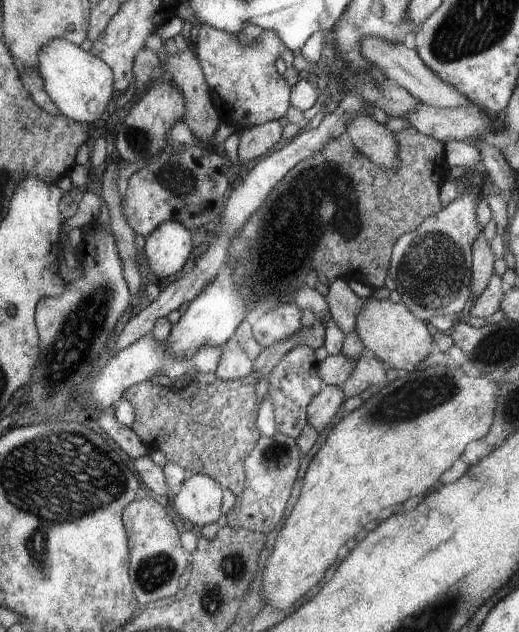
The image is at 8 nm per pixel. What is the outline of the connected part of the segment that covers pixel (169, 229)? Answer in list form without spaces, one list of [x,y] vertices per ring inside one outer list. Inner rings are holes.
[[[167,220],[158,223],[143,244],[147,264],[160,278],[178,272],[191,256],[192,236],[179,222]]]

